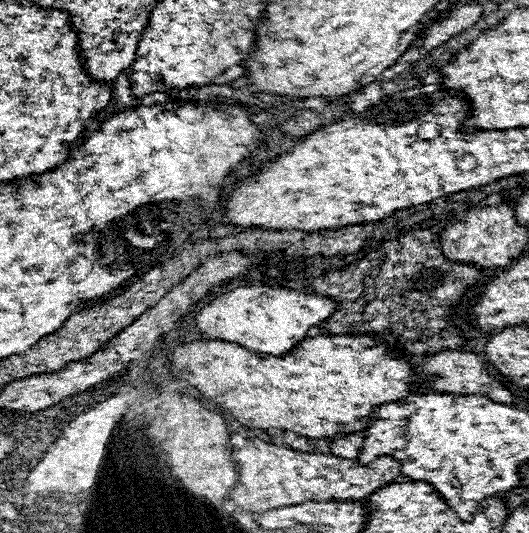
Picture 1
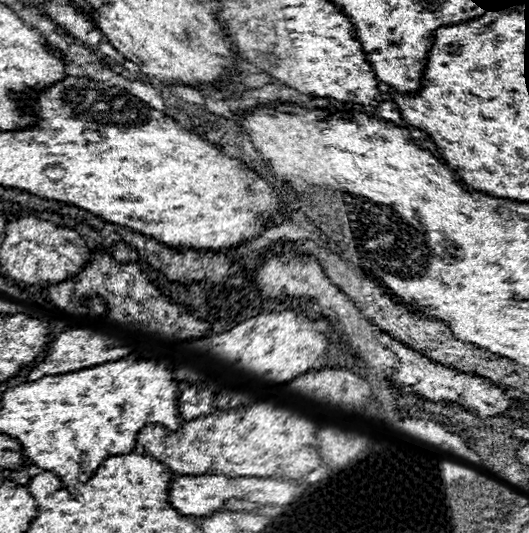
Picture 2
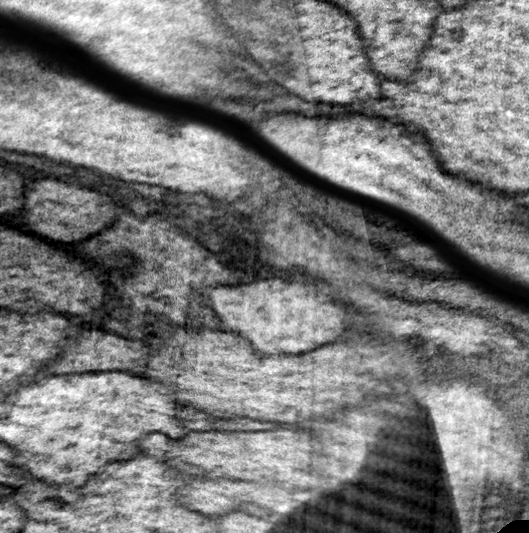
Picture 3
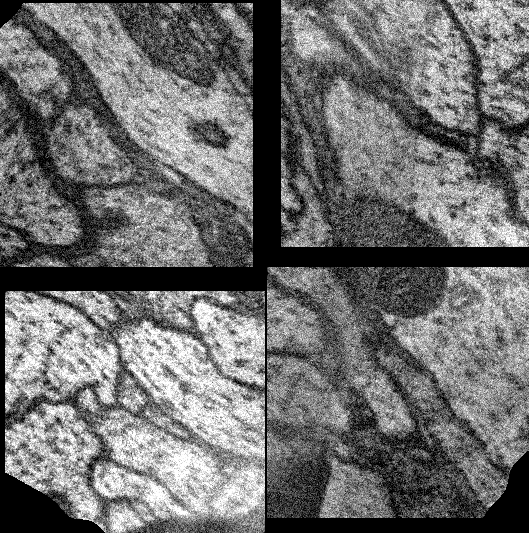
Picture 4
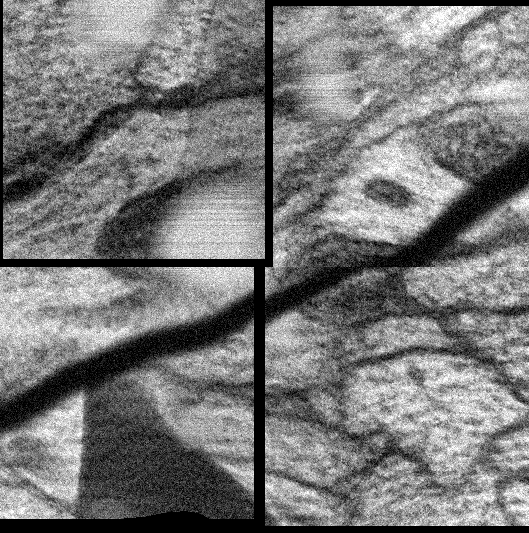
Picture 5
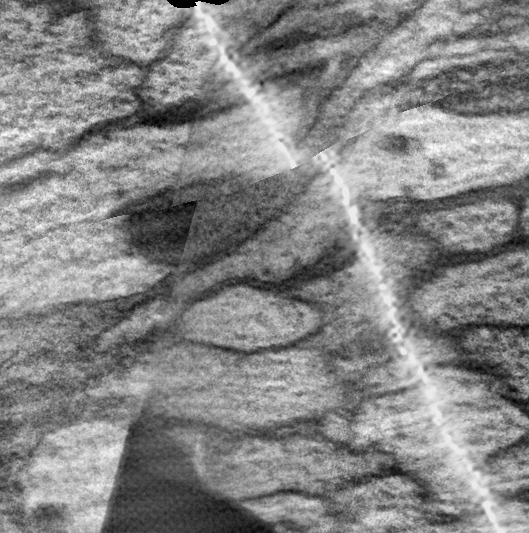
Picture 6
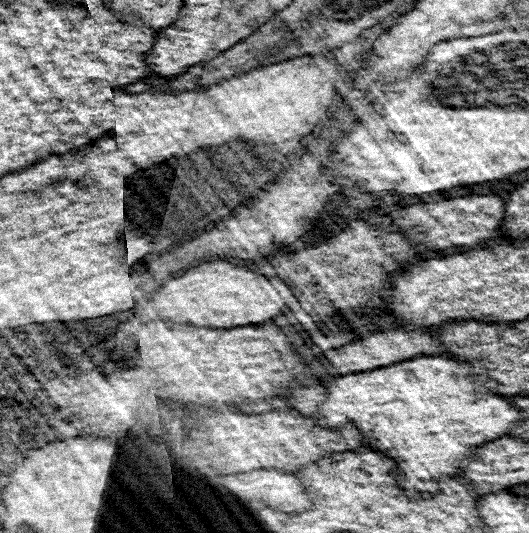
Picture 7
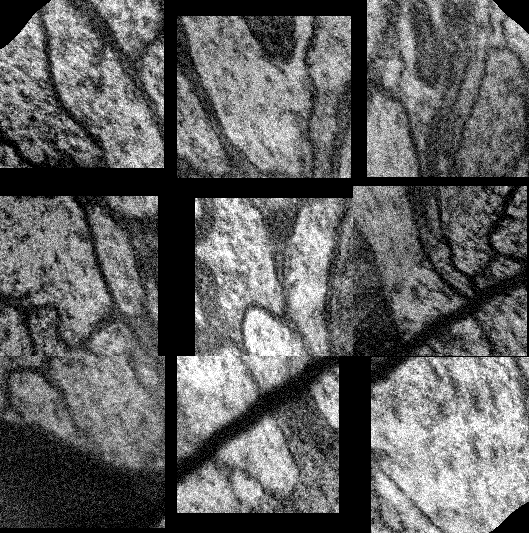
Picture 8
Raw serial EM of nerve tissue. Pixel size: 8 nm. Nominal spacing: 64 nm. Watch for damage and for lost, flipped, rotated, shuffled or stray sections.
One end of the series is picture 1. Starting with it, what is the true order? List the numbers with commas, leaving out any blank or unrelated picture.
1, 2, 3, 4, 5, 6, 7, 8

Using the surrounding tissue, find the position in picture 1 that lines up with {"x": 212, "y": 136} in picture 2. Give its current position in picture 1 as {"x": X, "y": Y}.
{"x": 315, "y": 133}

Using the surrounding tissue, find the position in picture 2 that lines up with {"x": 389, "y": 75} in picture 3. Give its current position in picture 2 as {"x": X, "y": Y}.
{"x": 387, "y": 79}

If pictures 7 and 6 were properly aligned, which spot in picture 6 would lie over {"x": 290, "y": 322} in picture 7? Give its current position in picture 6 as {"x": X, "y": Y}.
{"x": 312, "y": 345}

